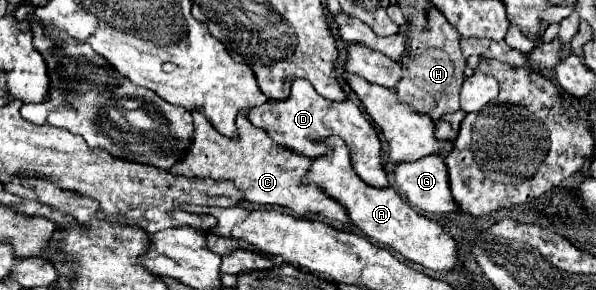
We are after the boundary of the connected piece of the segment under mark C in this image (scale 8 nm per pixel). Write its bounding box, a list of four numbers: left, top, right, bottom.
[171,108,349,222]

